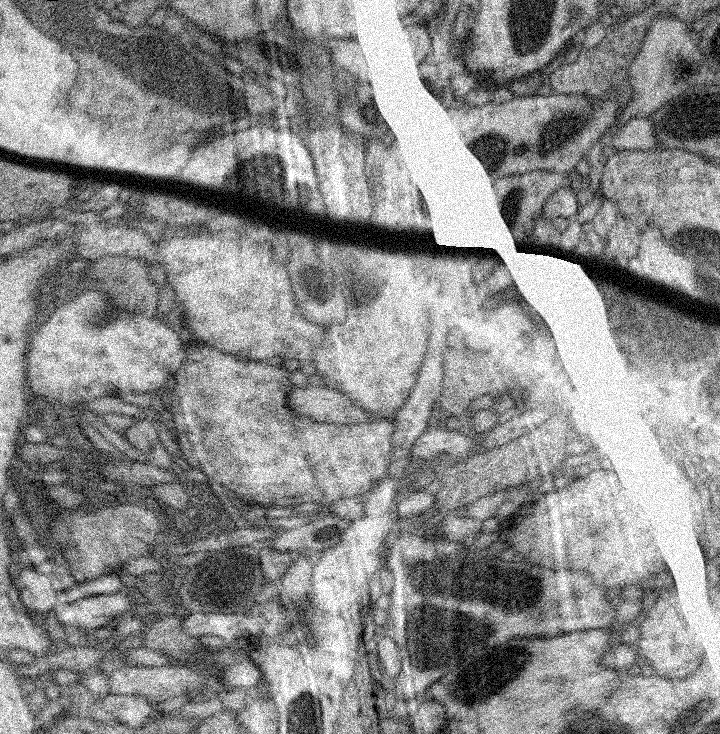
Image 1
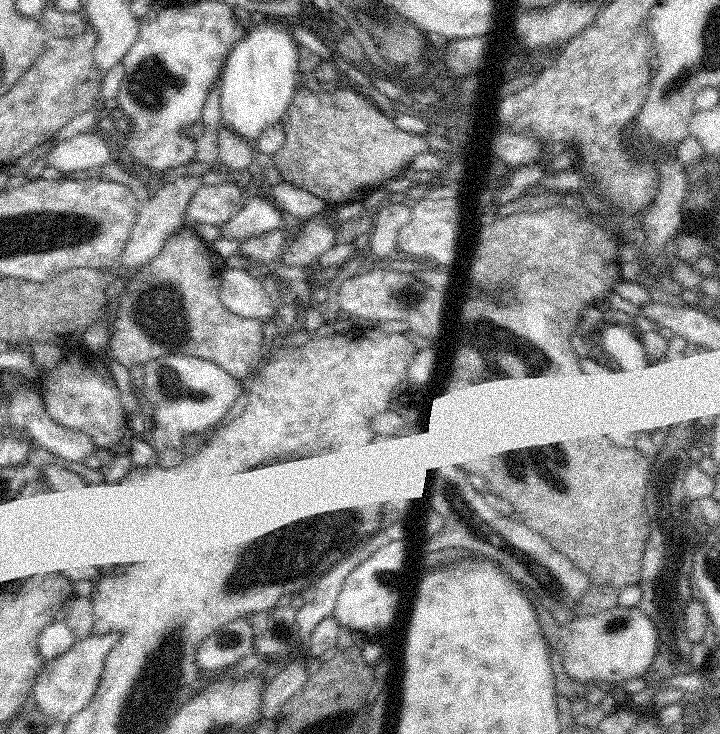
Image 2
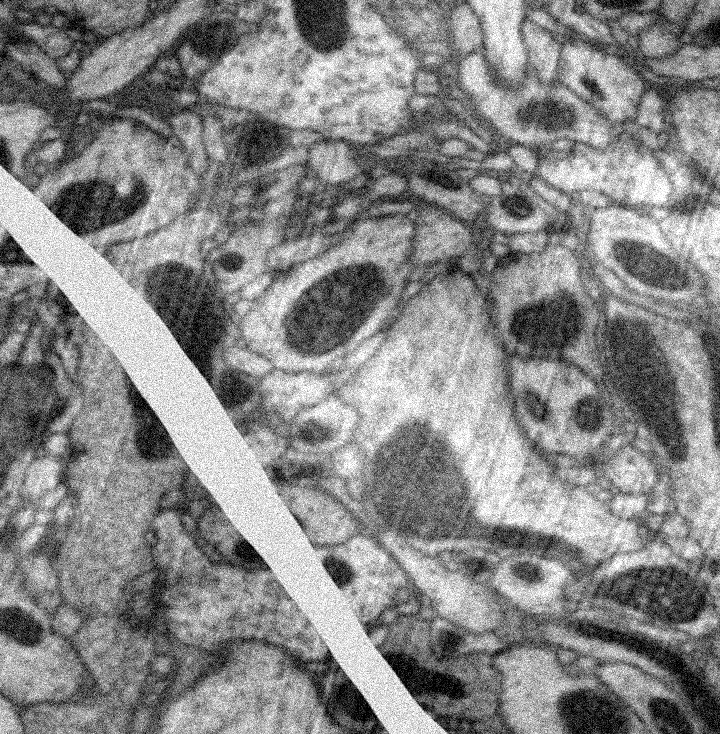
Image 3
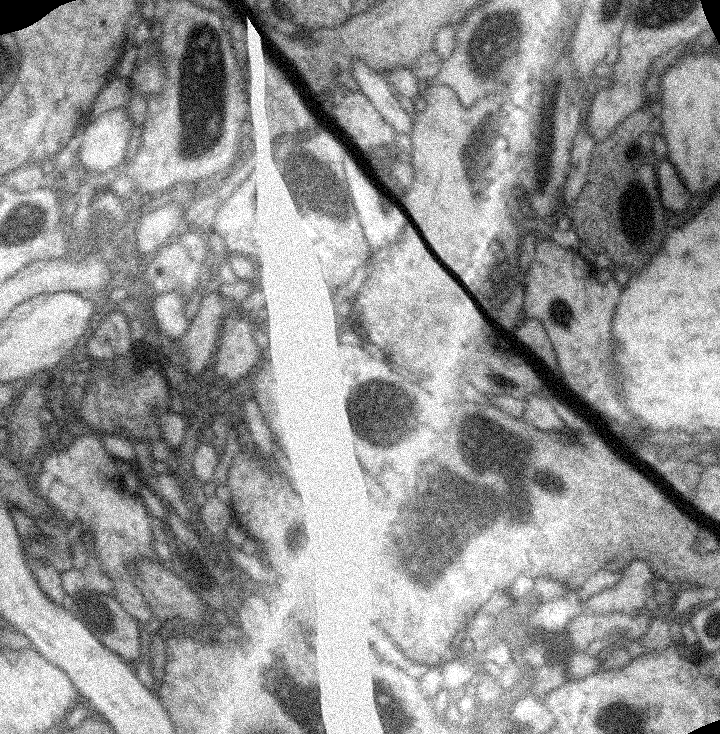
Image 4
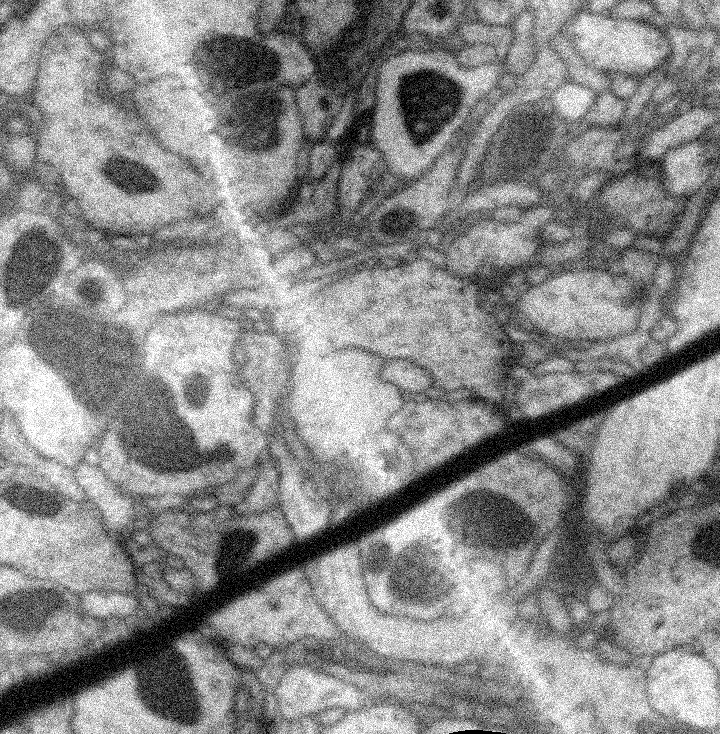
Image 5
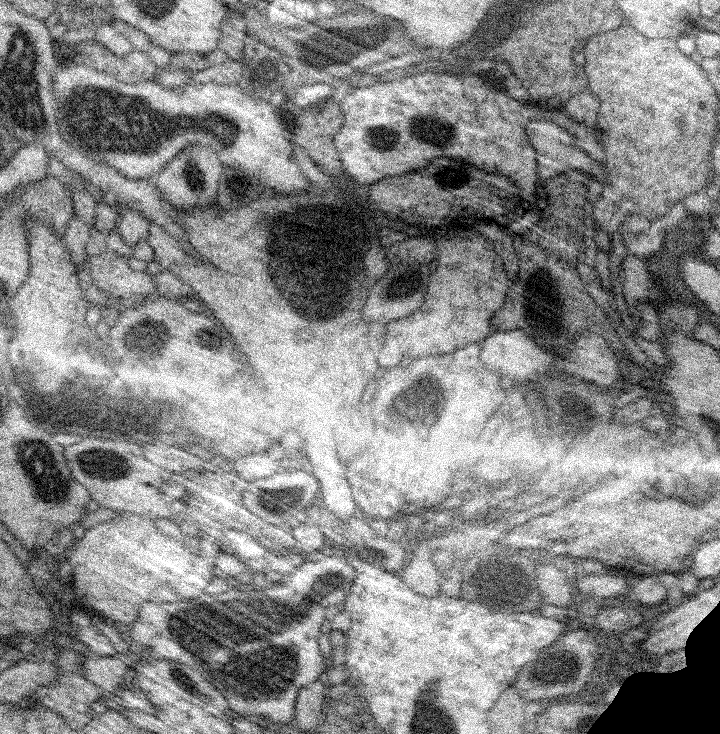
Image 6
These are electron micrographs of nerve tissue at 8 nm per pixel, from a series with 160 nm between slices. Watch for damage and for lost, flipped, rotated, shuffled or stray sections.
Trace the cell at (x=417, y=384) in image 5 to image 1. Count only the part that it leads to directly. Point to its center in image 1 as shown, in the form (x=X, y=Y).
(x=325, y=403)

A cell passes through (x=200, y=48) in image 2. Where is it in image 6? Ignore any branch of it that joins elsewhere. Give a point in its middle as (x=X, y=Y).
(x=191, y=719)

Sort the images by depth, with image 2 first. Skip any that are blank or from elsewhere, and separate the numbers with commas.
2, 4, 3, 6, 1, 5

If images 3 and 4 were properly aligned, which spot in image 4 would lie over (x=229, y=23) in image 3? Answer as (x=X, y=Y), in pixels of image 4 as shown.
(x=88, y=610)

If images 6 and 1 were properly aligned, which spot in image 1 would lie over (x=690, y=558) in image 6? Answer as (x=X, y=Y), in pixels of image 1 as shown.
(x=47, y=584)

